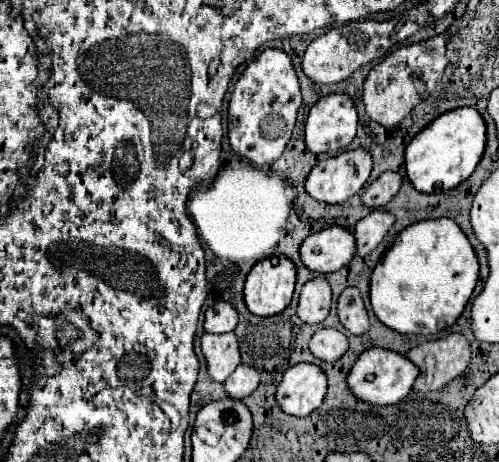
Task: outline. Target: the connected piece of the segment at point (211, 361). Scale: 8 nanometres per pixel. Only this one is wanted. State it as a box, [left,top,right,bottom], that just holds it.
[201,332,241,382]

